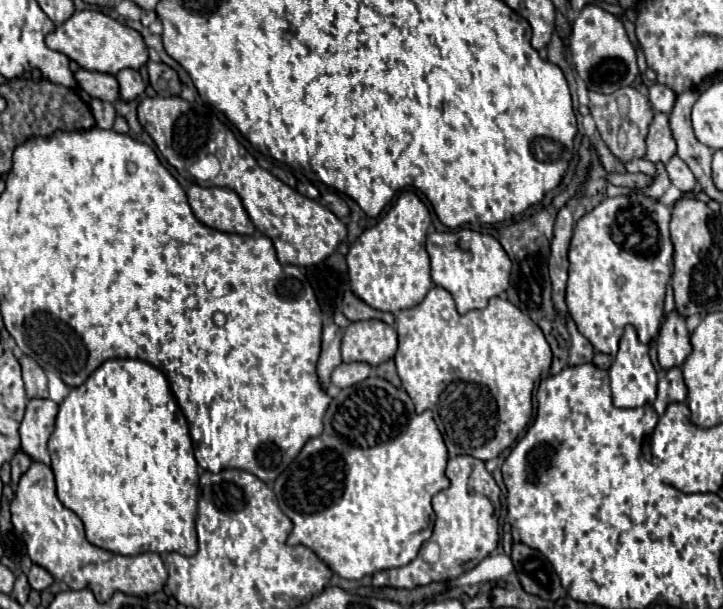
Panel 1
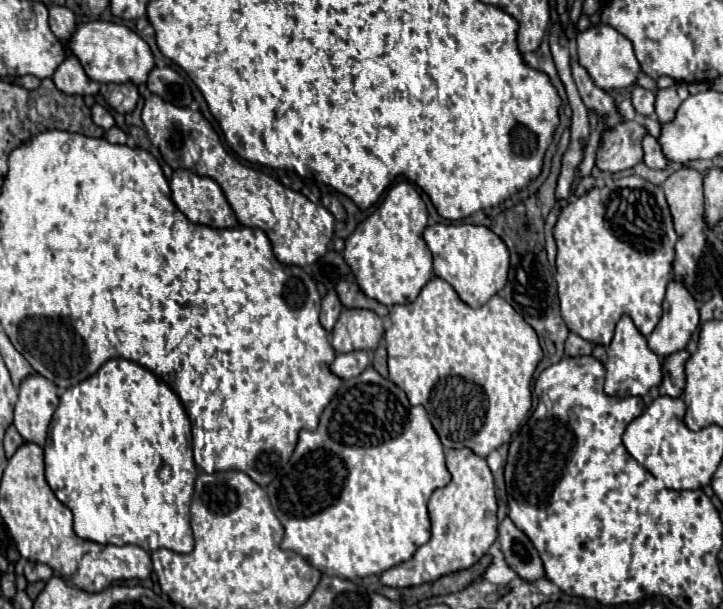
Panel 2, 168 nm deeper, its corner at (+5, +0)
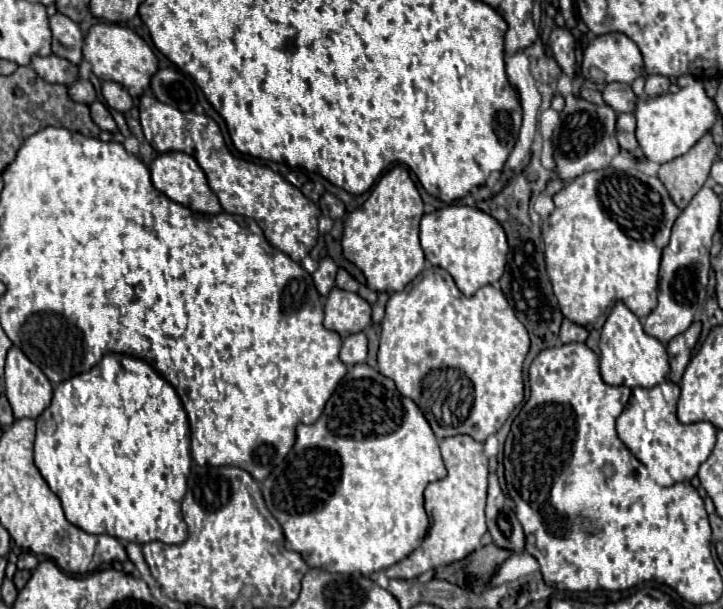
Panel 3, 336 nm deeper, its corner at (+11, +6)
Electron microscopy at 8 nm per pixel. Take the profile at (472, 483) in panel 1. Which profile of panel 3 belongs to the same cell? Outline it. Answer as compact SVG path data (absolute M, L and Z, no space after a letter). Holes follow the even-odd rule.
M469 435L447 437L441 441L441 455L447 477L433 481L425 489L425 509L429 515L429 531L423 543L403 561L385 569L389 579L413 579L439 565L455 563L473 553L487 533L485 499L487 499L489 464L483 455L483 443Z

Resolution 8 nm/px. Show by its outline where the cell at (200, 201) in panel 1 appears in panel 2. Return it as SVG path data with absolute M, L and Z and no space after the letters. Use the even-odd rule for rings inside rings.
M175 169L171 175L171 201L179 207L181 213L187 215L189 221L193 223L201 223L201 225L209 225L215 229L225 229L225 227L237 227L237 217L233 213L233 209L229 207L221 187L209 179L209 177L201 177L189 169Z

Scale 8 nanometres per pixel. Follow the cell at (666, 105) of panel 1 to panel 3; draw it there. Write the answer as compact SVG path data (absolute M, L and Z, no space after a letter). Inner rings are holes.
M609 83L603 91L603 99L609 107L613 107L617 113L633 113L635 111L635 103L637 103L637 95L633 93L631 87L623 85L623 83Z

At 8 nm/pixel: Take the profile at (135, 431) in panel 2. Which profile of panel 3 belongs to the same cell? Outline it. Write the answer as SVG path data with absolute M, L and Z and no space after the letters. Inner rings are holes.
M107 353L91 371L57 385L49 409L37 419L35 465L61 499L67 521L75 527L93 535L111 535L123 543L183 543L187 525L181 515L181 501L191 471L189 443L187 413L169 381L147 361Z

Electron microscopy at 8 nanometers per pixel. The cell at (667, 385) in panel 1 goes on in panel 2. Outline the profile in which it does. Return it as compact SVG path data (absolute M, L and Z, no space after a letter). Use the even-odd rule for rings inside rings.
M677 351L673 355L669 355L663 363L663 383L659 385L659 393L661 395L669 395L669 397L681 397L683 389L685 389L685 363L689 359L689 351Z

